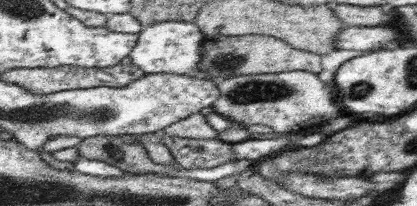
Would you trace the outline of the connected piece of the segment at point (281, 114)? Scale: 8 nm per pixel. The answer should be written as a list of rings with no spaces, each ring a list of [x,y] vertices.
[[[293,70],[280,74],[235,76],[217,82],[221,96],[214,102],[215,113],[225,115],[247,128],[252,124],[271,126],[275,132],[307,132],[339,116],[339,108],[331,98],[331,88],[311,71]]]

